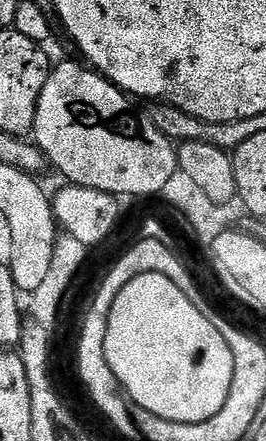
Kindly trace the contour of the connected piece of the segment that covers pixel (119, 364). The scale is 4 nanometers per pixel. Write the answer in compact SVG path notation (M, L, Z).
M141 274L116 296L108 316L104 352L129 401L137 409L152 412L164 420L203 422L216 416L216 412L224 408L224 400L229 399L234 379L232 348L224 336L220 336L212 320L200 312L197 301L191 295L180 292L168 276Z

